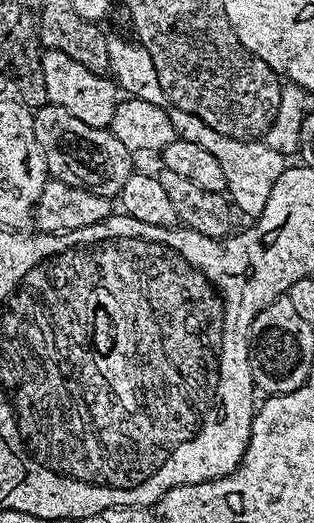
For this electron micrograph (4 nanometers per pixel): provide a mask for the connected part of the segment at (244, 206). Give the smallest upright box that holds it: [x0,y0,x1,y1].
[172,111,286,216]

